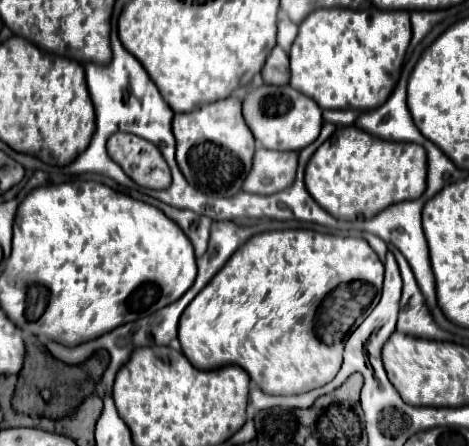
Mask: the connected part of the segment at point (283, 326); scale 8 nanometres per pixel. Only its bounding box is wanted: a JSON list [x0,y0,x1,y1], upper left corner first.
[179,229,383,395]

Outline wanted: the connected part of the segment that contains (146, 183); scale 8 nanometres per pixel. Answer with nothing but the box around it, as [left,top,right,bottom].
[107,133,171,189]

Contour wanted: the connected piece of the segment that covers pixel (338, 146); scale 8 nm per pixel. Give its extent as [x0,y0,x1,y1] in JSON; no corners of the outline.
[305,125,427,219]

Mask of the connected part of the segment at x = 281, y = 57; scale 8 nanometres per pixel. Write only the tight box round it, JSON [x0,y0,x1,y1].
[261,47,289,85]

